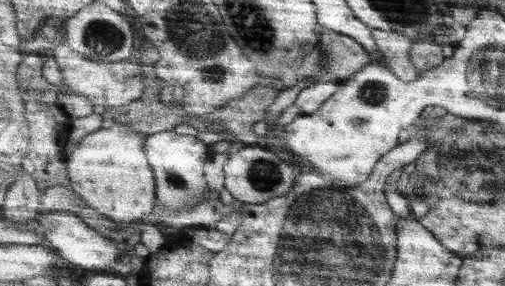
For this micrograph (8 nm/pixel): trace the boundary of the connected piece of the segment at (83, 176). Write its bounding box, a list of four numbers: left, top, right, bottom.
[67,125,159,225]

